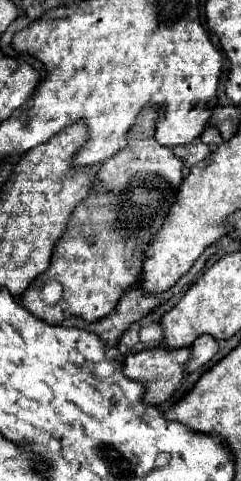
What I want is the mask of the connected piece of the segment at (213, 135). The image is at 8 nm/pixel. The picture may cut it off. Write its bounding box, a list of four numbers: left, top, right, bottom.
[201,127,223,147]

